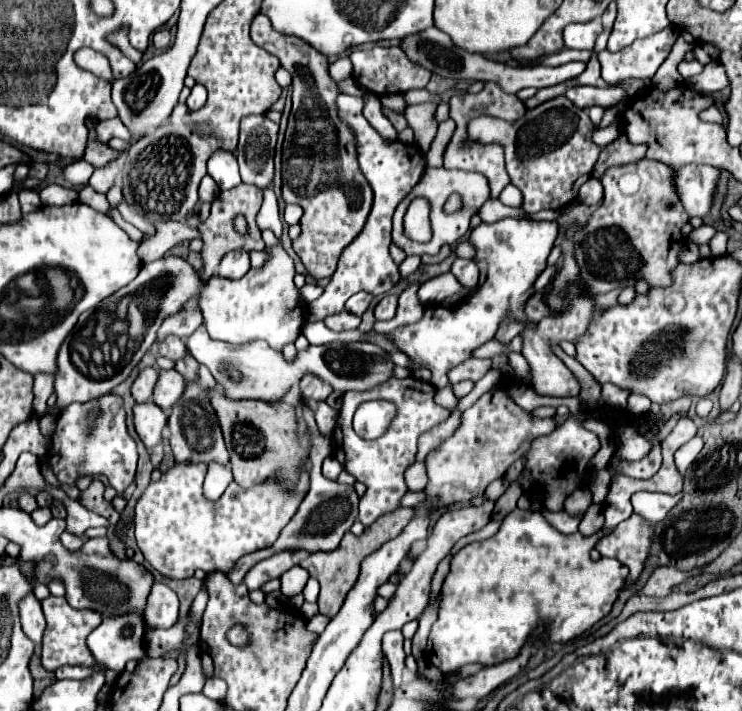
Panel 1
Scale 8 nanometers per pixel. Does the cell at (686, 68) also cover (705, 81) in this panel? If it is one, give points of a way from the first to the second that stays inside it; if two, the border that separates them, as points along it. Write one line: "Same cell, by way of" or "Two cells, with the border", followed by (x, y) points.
Two cells, with the border (685, 79), (693, 78), (695, 75), (701, 73), (701, 71), (704, 69), (704, 66)

